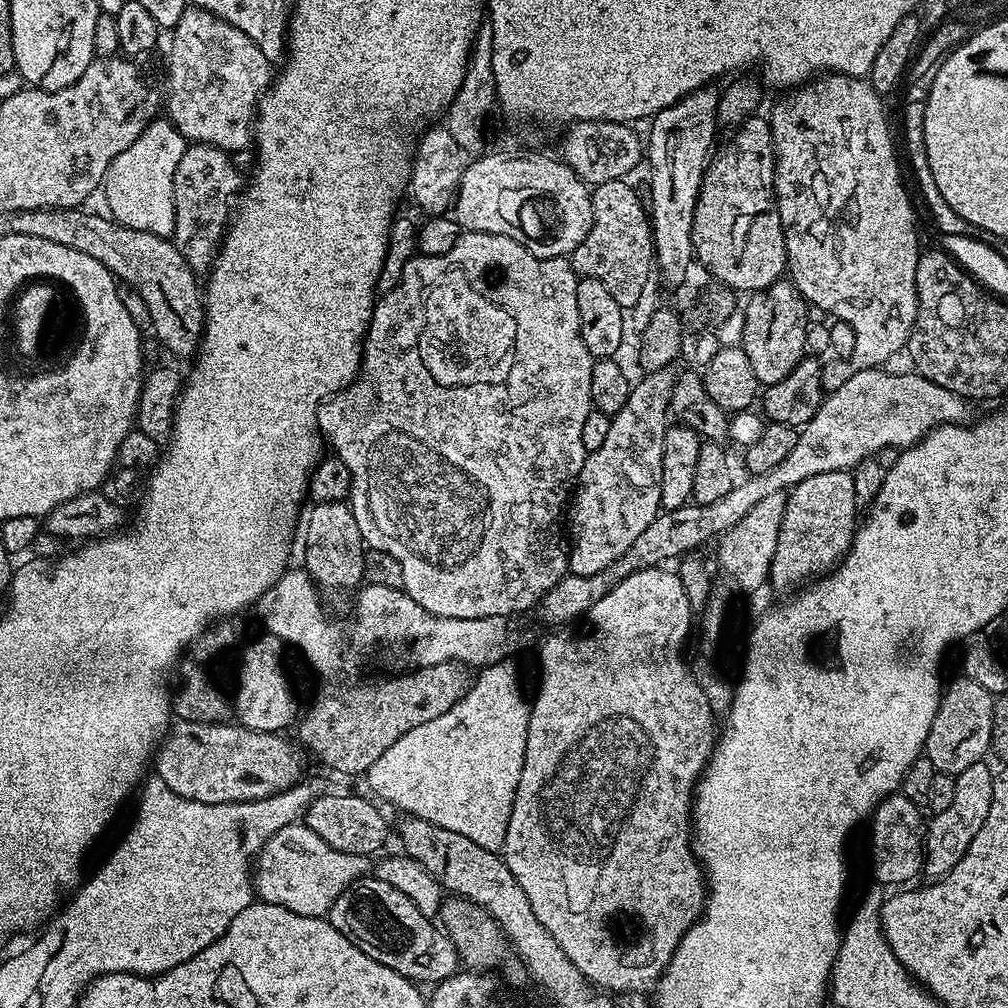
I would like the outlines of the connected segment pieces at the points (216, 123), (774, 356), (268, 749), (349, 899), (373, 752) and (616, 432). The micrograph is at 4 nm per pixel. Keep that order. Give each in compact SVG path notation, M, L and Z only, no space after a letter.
M195 6L185 8L178 22L170 30L172 41L168 44L168 93L162 96L162 108L166 118L184 136L185 141L194 144L213 144L229 154L237 154L254 140L256 106L261 96L267 93L273 79L273 65L234 26L214 14Z
M781 278L760 292L753 292L747 297L748 305L744 308L744 341L742 347L750 366L756 375L756 383L769 386L782 382L800 360L806 356L804 343L808 340L807 308L803 296L796 285Z
M181 720L169 727L159 745L154 768L160 771L157 772L158 778L166 782L166 786L174 790L174 794L182 794L182 798L190 798L194 802L207 804L254 802L273 796L275 792L285 792L287 788L292 788L305 779L305 753L291 740L292 745L286 737L287 735L275 732L259 732L243 728L239 722L203 724Z
M365 875L355 881L353 887L342 890L326 918L334 930L350 938L362 954L374 958L374 962L382 962L382 966L390 966L390 970L410 981L425 980L428 986L435 986L455 976L461 967L460 955L443 927L438 926L433 917L422 914L406 894L377 880L375 875Z
M447 660L435 666L416 668L409 673L393 675L380 686L362 686L346 694L334 694L318 699L301 715L297 741L328 767L342 774L367 773L367 770L402 736L425 722L432 722L452 709L474 685L474 674L468 665Z
M671 367L659 369L656 372L649 372L641 375L641 380L631 385L631 392L626 398L626 404L611 417L612 425L610 426L610 434L606 434L606 442L602 442L602 446L598 446L598 450L587 453L584 458L584 465L580 471L580 478L574 488L574 499L570 504L570 512L572 508L572 544L568 553L568 570L573 576L589 576L590 574L598 574L598 570L606 570L606 566L610 566L610 562L618 562L618 558L622 558L622 554L626 554L626 550L630 550L630 545L638 539L638 534L642 534L642 530L646 530L646 526L650 526L650 522L654 522L654 518L659 516L662 509L660 506L660 479L662 478L662 438L664 437L664 429L670 423L669 404L671 402L671 390L675 386L677 373Z

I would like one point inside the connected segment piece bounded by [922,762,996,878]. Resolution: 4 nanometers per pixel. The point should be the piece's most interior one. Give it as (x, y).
(948, 836)

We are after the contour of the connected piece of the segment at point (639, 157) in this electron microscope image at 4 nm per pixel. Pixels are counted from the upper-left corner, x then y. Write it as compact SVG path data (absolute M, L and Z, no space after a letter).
M577 121L565 131L567 134L562 144L561 157L590 186L625 179L644 160L643 139L631 128L633 127L628 124L608 121Z

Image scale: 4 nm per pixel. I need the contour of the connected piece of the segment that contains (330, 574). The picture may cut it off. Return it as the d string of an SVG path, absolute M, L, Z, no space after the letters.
M339 500L325 504L313 503L311 507L308 533L304 536L303 567L321 589L352 587L355 589L364 580L366 545L362 538L362 530L358 530L358 522L354 522L351 507Z

